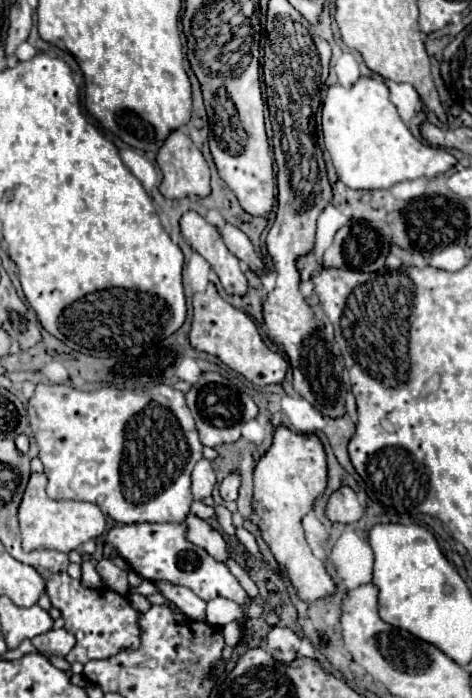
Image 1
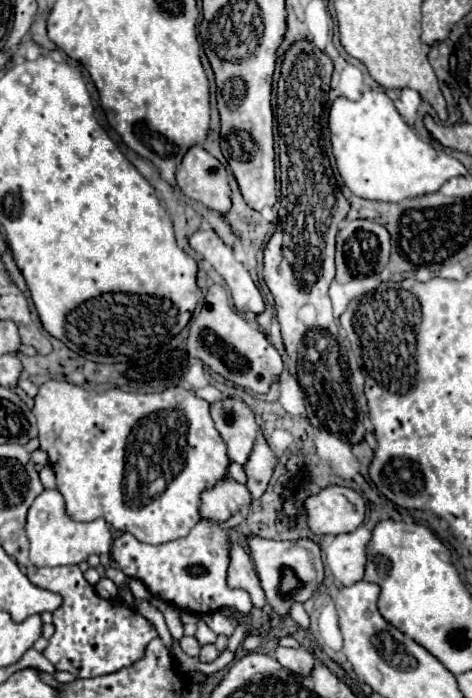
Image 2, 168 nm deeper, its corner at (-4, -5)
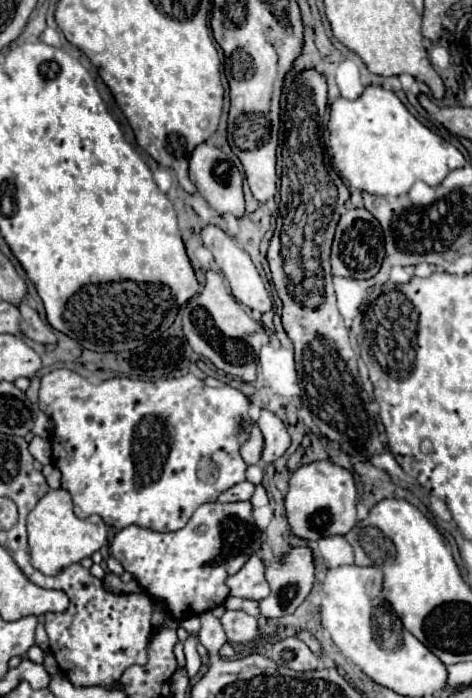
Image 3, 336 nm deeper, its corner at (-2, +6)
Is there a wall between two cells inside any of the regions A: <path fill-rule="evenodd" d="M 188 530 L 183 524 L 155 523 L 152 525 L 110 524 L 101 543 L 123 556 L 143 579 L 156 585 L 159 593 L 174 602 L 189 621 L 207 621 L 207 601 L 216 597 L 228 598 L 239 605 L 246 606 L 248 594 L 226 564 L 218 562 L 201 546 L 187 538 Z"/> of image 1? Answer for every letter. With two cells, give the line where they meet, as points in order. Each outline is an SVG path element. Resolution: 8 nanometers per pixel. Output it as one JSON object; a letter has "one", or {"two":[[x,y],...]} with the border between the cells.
{"A":{"two":[[152,582],[154,580],[164,580],[170,584],[182,585],[206,601]]}}

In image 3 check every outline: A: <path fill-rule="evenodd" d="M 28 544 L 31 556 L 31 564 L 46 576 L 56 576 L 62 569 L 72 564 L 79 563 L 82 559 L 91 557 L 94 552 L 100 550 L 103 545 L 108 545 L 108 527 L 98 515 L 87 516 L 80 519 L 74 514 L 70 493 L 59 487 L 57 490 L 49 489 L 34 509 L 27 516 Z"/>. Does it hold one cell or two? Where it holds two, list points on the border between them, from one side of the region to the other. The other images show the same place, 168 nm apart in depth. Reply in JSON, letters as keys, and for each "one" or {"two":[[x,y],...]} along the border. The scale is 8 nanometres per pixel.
{"A":"one"}

